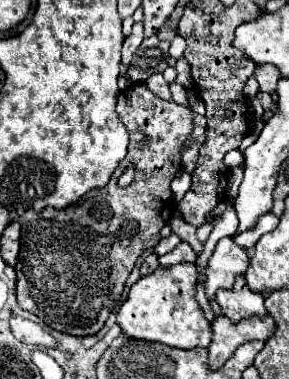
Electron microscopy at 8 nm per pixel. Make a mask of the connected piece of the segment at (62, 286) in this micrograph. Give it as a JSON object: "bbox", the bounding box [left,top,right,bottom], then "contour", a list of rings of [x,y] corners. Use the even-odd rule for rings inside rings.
{"bbox":[16,83,192,337],"contour":[[[144,83],[130,85],[118,97],[116,111],[130,133],[130,145],[124,161],[116,167],[112,179],[106,187],[88,191],[84,199],[66,209],[44,209],[42,213],[26,211],[20,217],[22,225],[22,247],[16,265],[18,277],[18,305],[36,317],[40,317],[48,327],[70,333],[78,337],[92,335],[100,331],[110,315],[110,311],[120,303],[124,283],[144,249],[156,247],[160,241],[160,229],[170,221],[174,211],[174,195],[170,191],[170,181],[180,171],[180,149],[192,131],[192,111],[174,101],[162,101],[148,91]],[[142,137],[150,137],[146,147],[138,147]],[[128,163],[136,163],[134,181],[128,187],[118,187],[118,177]]]}

